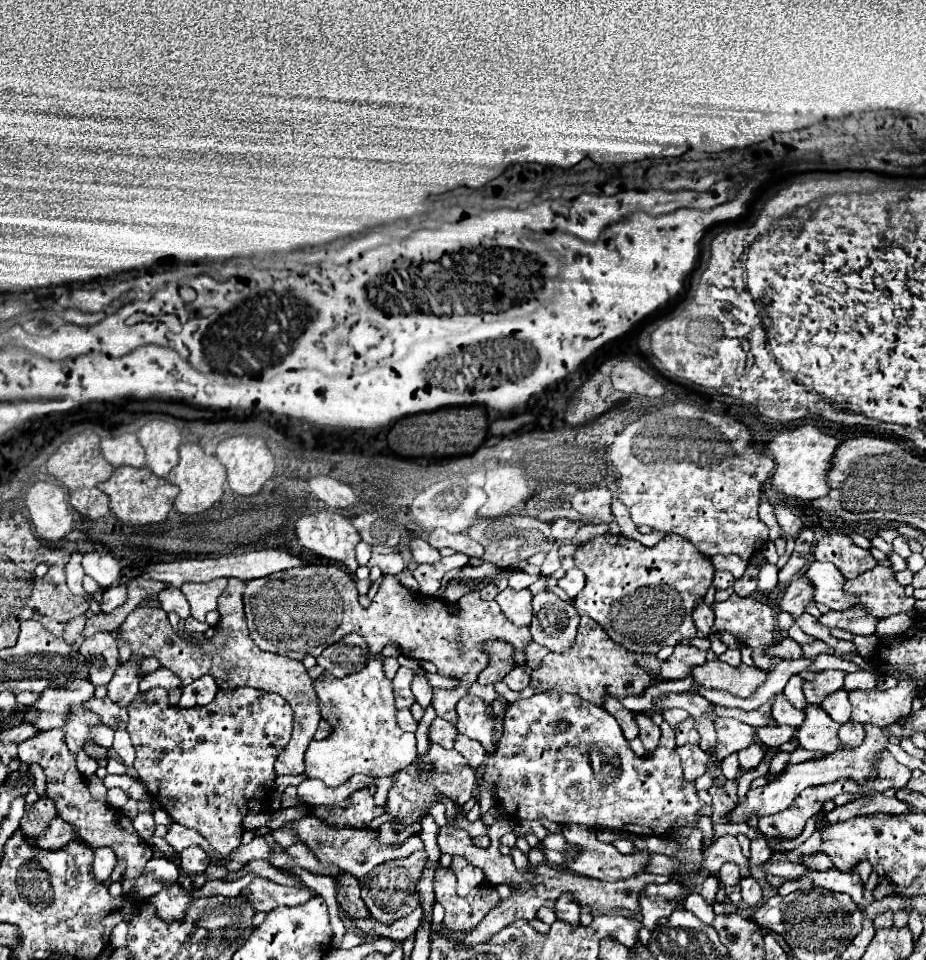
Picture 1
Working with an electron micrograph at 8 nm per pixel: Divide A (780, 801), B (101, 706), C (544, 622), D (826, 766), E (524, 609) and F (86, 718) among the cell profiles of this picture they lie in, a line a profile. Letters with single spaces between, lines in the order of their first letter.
A D
B
C
E
F

